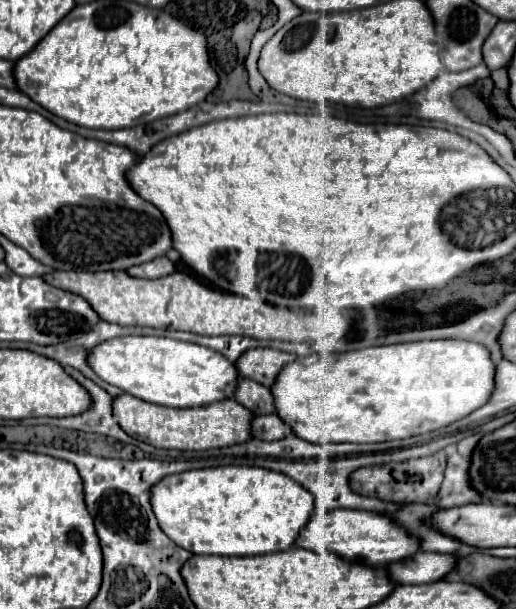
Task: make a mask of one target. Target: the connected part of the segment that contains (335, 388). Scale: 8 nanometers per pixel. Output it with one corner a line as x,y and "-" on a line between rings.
414,341
288,363
272,395
276,413
310,443
382,443
424,435
464,419
488,403
494,369
488,349
480,343

